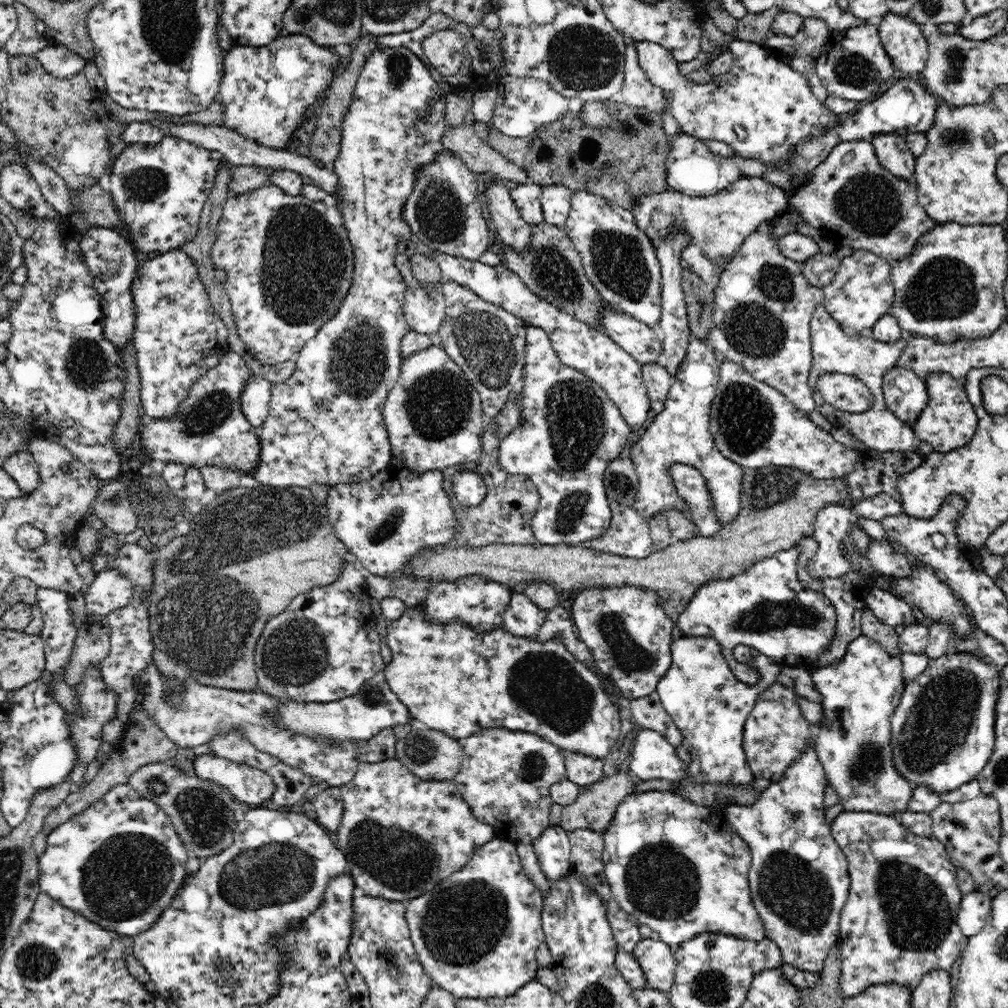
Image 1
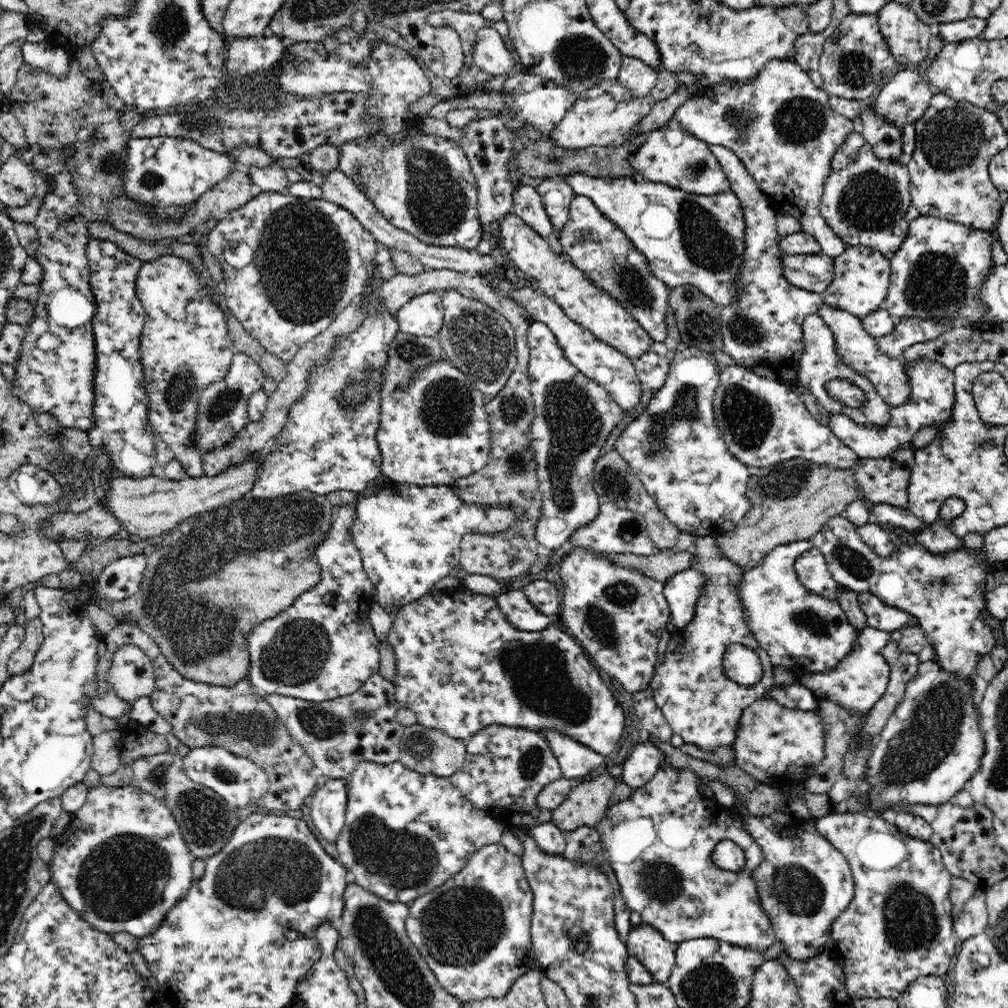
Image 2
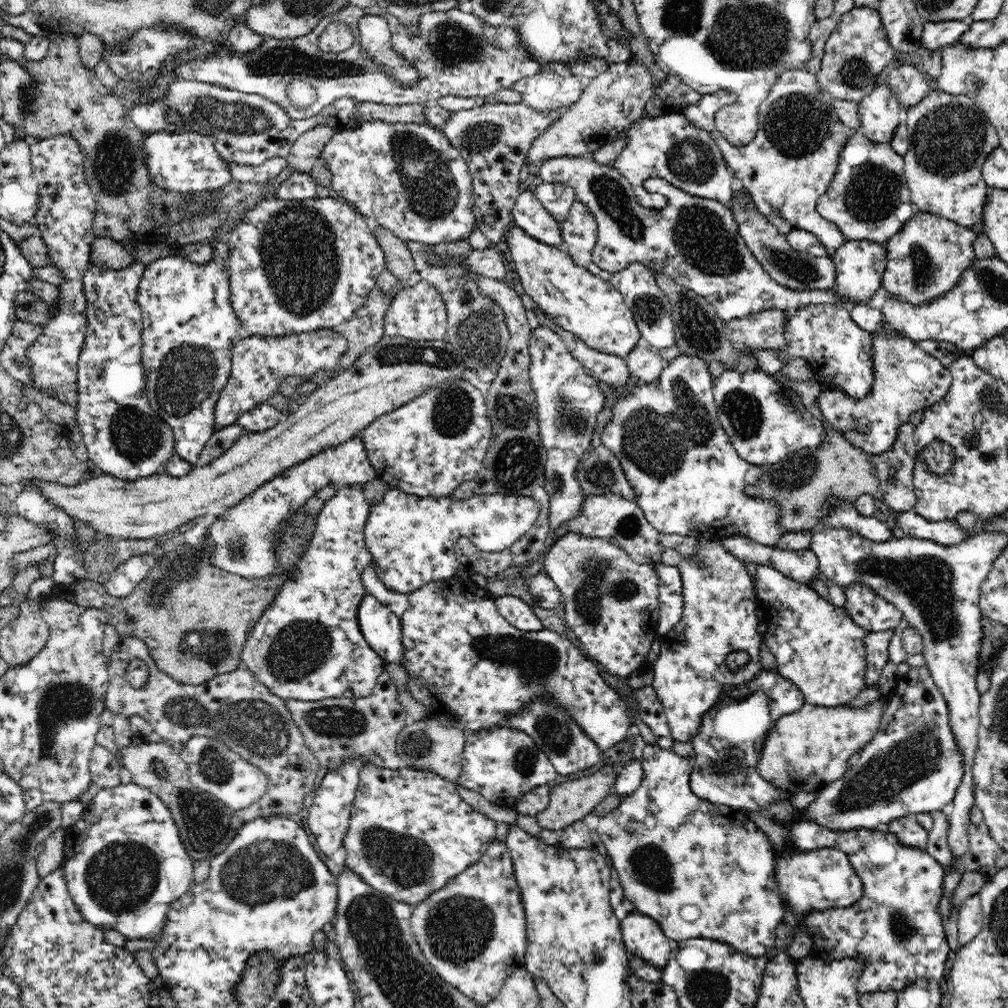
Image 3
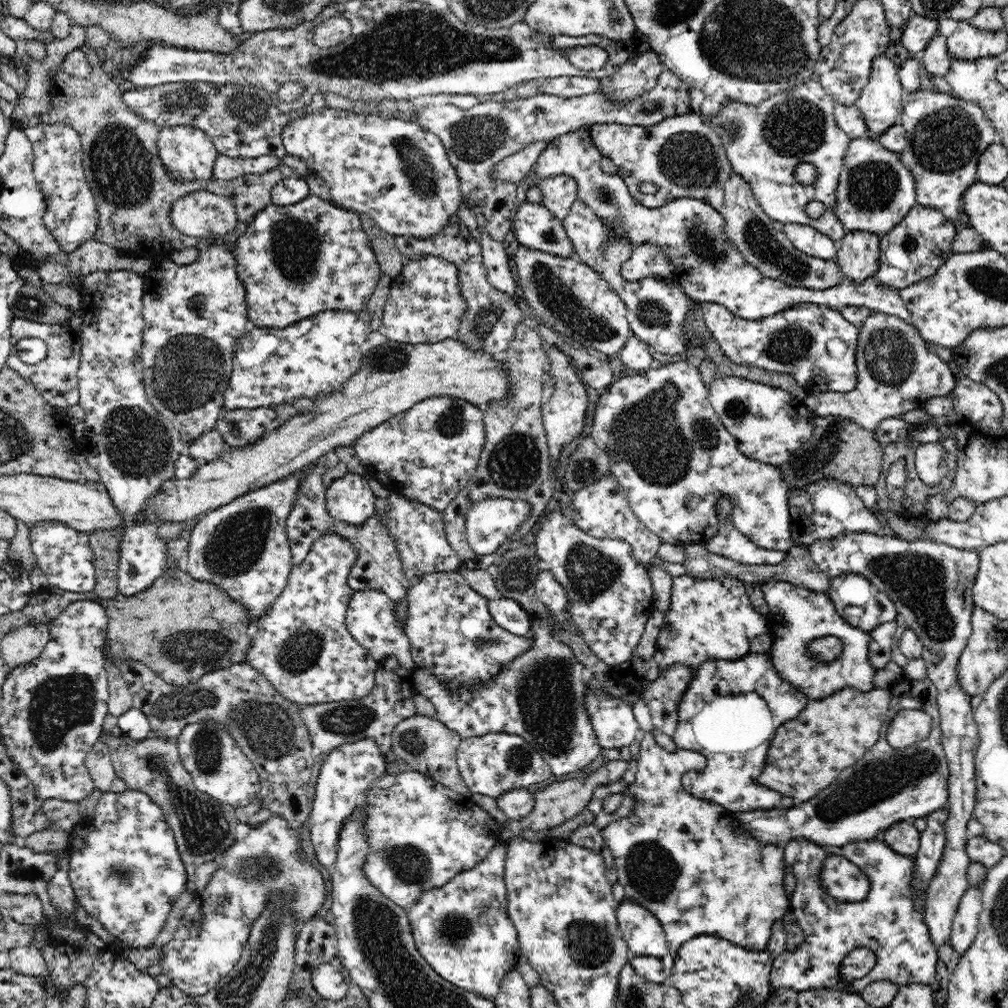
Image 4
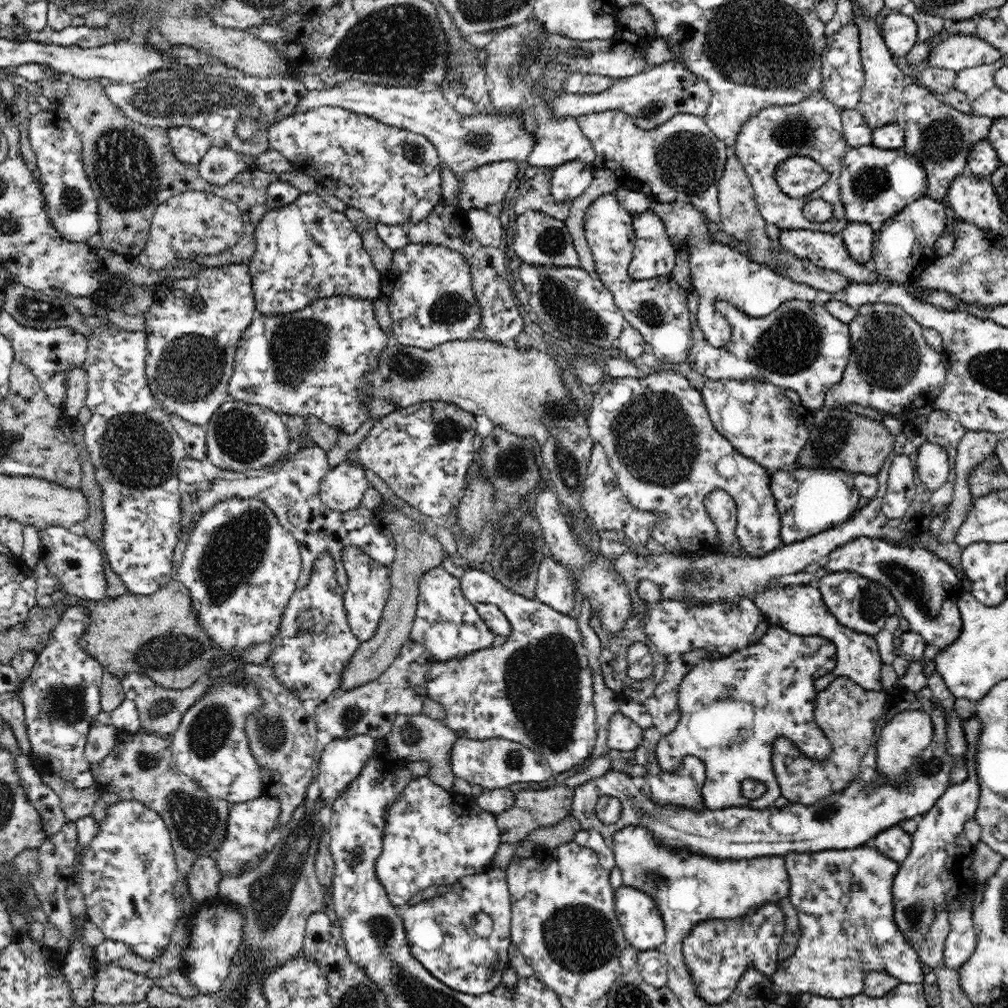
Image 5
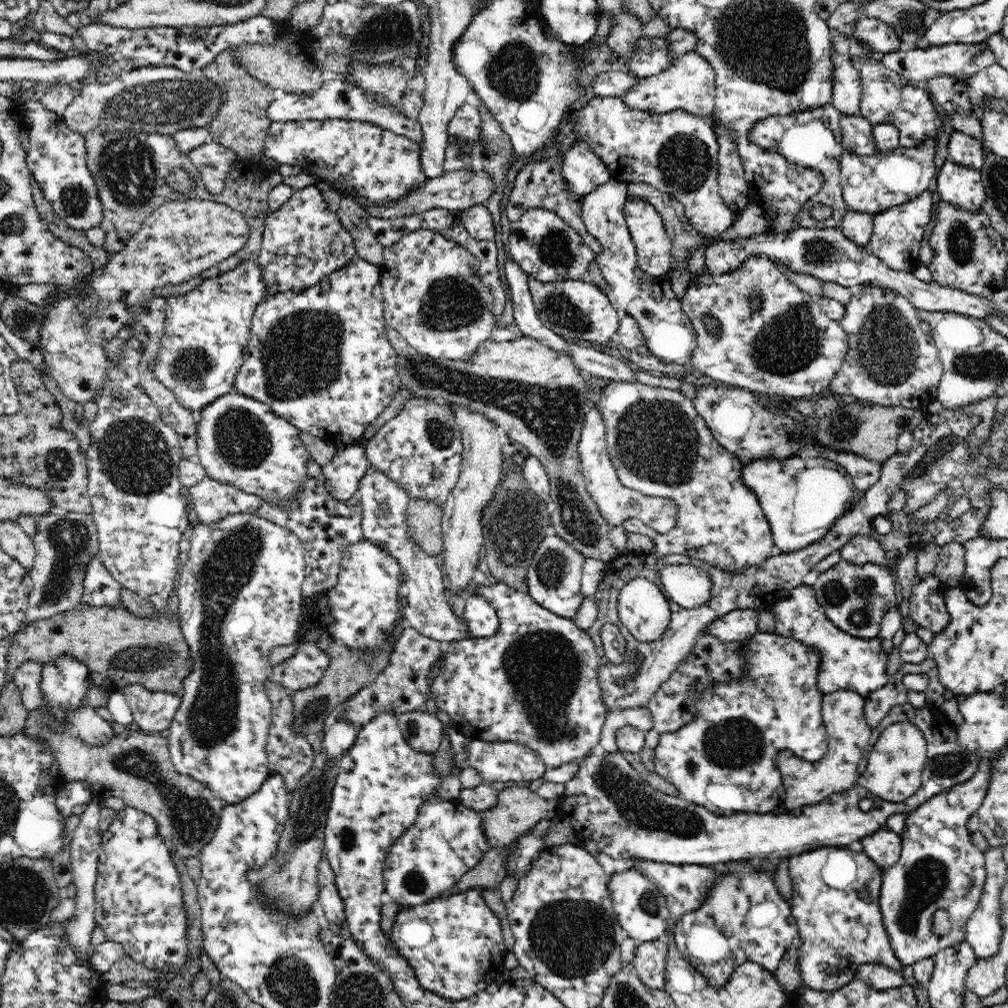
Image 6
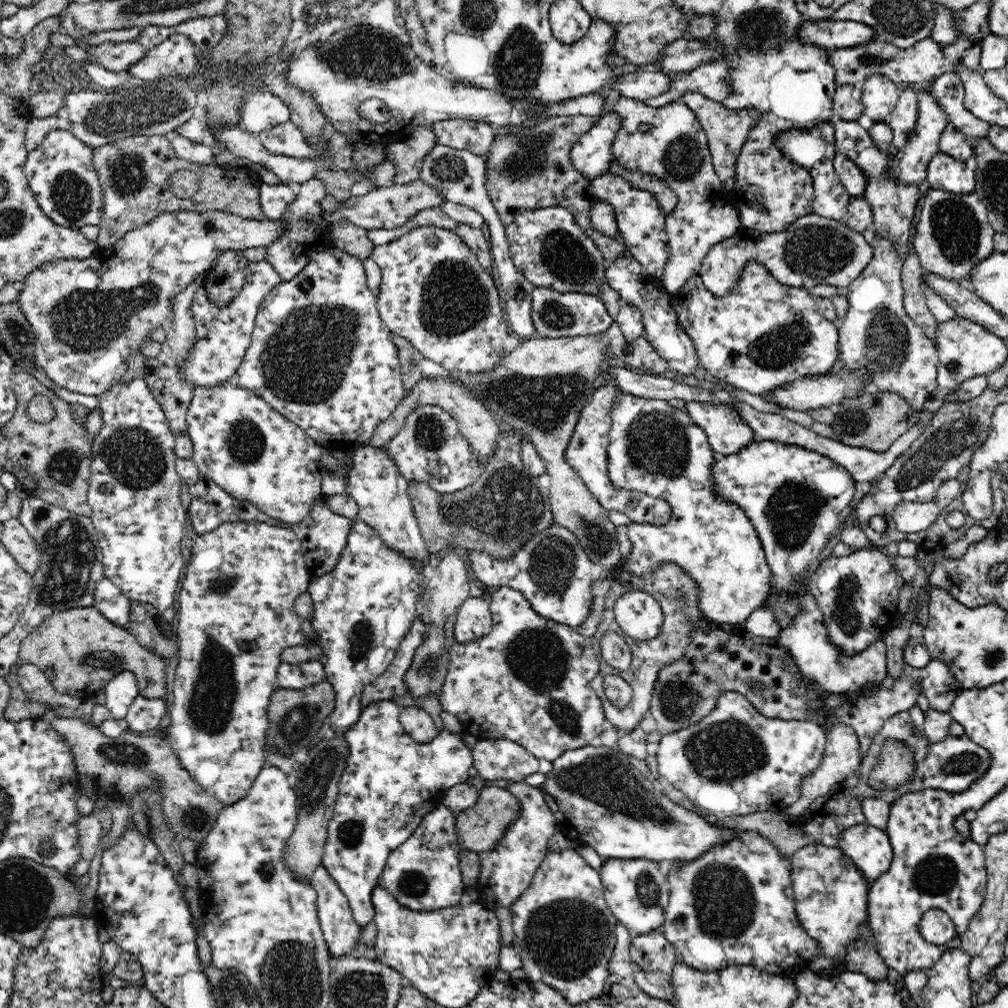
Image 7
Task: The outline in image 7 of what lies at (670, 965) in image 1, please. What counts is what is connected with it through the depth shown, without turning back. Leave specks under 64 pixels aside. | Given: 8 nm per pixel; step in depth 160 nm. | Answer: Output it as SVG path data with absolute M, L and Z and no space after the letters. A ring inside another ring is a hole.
M605 860L600 870L605 888L605 899L613 915L634 935L643 935L661 930L665 921L670 887L667 875L660 872L659 864L652 860Z

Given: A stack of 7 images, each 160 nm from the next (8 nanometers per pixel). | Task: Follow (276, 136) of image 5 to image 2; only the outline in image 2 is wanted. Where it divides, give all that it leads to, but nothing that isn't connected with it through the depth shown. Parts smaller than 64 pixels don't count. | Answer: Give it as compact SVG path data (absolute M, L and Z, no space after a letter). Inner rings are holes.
M408 129L404 134L397 137L388 137L384 133L376 133L371 137L358 137L354 140L345 142L339 146L340 158L337 169L341 170L348 178L351 178L357 186L363 186L361 190L368 200L382 213L382 216L393 224L396 228L409 232L418 240L433 246L446 246L452 248L460 248L462 250L477 250L478 243L485 238L483 228L479 219L477 211L477 184L475 176L471 171L471 164L469 158L465 155L463 149L454 141L438 137L432 134L426 134L424 131L416 131Z

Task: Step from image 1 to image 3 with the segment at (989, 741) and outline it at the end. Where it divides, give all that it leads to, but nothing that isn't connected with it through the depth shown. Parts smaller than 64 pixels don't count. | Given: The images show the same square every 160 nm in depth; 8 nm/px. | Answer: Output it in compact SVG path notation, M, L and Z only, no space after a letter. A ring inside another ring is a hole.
M926 665L920 668L909 668L908 672L898 677L895 688L888 694L880 732L877 732L874 739L852 762L846 774L842 775L842 778L827 783L807 808L802 811L794 810L791 820L774 821L789 827L794 822L804 820L827 826L830 830L837 832L860 828L870 830L884 828L898 817L941 811L947 804L953 802L964 775L964 763L962 763L960 747L956 745L956 736L952 735L947 702L938 690Z

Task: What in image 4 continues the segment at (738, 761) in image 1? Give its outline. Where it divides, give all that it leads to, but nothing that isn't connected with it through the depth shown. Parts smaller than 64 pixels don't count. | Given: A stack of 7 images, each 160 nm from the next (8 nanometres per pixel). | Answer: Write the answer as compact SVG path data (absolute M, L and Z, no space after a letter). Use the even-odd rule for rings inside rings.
M680 576L680 577L673 577L672 579L672 588L671 588L671 605L670 608L668 609L668 612L664 615L664 619L663 619L663 623L660 626L660 634L658 635L657 638L657 651L655 652L656 657L657 657L657 664L659 667L660 672L662 672L666 667L675 665L676 663L680 663L682 665L686 665L688 667L690 667L690 673L692 673L692 678L690 678L690 681L693 679L693 676L695 675L695 670L704 662L707 660L725 660L725 661L735 661L736 659L742 658L745 654L750 653L750 640L752 640L753 638L756 638L756 636L760 636L760 634L764 634L767 632L767 624L766 624L766 619L764 618L764 615L761 615L760 613L758 613L757 611L754 611L754 607L752 607L752 603L750 603L750 598L746 595L746 589L744 588L744 585L746 585L746 583L744 583L742 580L738 579L738 578L730 578L728 576L724 576L724 577L720 577L720 578L713 578L713 579L702 579L698 576Z

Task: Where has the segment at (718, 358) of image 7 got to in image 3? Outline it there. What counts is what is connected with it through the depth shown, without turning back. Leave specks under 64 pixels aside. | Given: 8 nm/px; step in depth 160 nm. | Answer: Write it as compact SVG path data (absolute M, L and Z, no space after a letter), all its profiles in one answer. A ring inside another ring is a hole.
M826 303L808 305L797 309L788 318L784 332L787 343L781 351L774 351L774 349L760 351L758 349L747 354L756 358L759 369L773 376L776 372L791 364L793 358L803 358L812 368L814 381L820 385L822 390L836 387L836 389L842 389L848 397L856 399L862 399L870 394L870 390L874 386L871 332L863 330L852 321L848 306Z

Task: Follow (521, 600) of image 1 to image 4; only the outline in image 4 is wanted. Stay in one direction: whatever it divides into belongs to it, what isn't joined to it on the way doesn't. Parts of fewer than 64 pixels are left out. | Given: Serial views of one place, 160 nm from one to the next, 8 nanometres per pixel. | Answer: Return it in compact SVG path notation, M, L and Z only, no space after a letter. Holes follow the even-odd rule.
M503 596L489 600L488 608L500 628L518 636L529 636L532 619L520 603Z

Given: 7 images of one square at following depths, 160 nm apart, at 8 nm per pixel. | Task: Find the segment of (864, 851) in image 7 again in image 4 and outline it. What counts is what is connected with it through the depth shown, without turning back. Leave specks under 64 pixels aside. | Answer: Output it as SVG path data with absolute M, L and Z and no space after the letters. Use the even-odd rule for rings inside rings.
M900 821L887 828L880 837L896 854L914 856L919 849L920 835L912 821Z

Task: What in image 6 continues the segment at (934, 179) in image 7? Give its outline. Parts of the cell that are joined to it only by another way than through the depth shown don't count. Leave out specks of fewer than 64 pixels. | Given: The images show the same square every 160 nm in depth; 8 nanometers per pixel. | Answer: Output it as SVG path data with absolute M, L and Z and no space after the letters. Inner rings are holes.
M946 159L936 176L936 182L941 200L960 209L977 211L986 200L979 170L957 165Z

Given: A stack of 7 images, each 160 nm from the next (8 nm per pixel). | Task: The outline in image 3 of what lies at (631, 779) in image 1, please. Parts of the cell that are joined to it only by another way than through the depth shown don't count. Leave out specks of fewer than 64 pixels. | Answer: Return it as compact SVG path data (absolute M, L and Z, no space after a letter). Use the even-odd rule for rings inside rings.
M611 765L595 768L591 775L563 782L552 787L550 802L542 812L535 817L540 828L559 831L576 821L582 821L585 816L592 813L606 798L614 792L617 774Z

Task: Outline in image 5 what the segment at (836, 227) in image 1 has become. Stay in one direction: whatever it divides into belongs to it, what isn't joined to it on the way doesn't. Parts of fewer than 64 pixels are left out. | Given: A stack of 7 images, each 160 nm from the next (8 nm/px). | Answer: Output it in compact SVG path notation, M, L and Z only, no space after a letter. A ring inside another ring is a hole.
M870 144L848 149L843 158L839 186L846 220L866 223L874 231L879 231L884 221L899 213L908 203L924 197L928 181L920 161L903 148L888 150Z

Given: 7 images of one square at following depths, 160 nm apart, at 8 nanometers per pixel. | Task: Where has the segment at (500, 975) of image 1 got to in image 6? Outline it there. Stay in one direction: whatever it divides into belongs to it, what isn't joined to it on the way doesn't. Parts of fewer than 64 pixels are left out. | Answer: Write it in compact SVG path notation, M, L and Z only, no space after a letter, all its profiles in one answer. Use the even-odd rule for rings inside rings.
M478 886L448 897L434 898L428 903L403 908L394 918L390 934L392 946L413 968L420 986L450 1001L465 1000L483 991L494 983L496 976L505 968L503 960L509 950L502 939L500 919L492 913L480 895L485 889Z

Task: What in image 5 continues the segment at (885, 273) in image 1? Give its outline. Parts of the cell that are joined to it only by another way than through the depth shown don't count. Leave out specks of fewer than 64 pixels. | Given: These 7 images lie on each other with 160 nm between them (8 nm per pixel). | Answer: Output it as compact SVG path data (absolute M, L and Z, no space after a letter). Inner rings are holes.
M847 221L840 235L849 254L857 264L866 264L872 260L873 242L877 231L866 223Z

